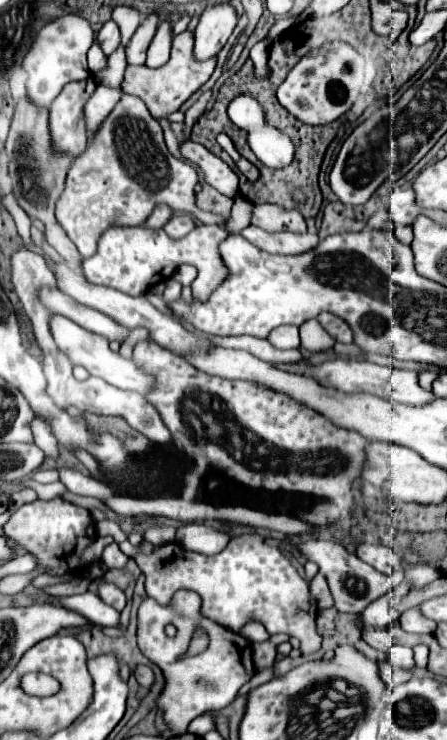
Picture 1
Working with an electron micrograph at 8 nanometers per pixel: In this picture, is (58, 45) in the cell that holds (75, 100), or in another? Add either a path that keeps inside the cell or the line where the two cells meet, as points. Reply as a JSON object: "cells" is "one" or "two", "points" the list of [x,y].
{"cells":"two","points":[[49,108],[53,100],[63,89],[63,86],[66,86],[69,82],[85,80],[85,78],[89,78],[92,75]]}

